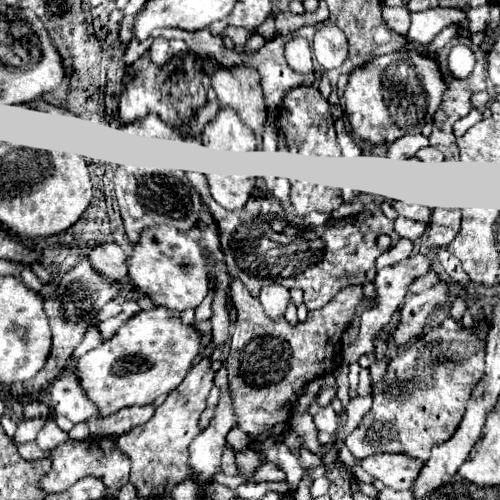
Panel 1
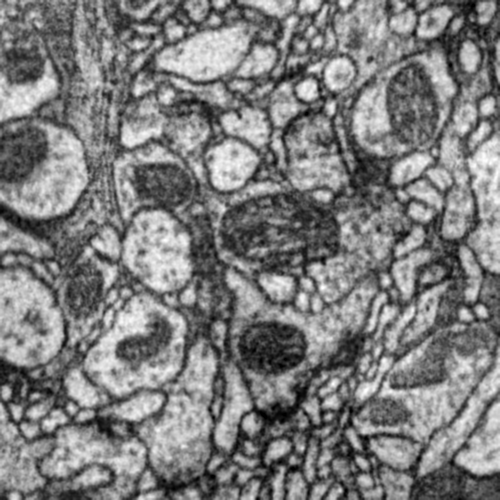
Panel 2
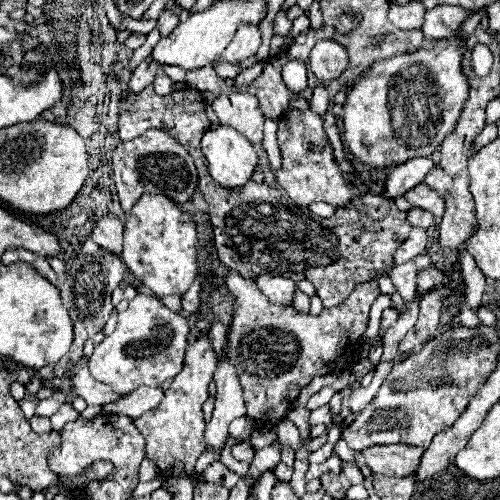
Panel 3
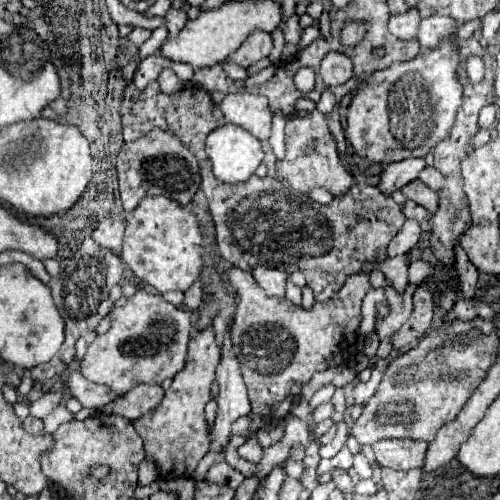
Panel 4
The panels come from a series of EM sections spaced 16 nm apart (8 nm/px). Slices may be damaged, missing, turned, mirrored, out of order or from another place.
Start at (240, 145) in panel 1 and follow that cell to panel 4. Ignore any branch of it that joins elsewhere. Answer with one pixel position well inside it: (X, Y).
(236, 155)

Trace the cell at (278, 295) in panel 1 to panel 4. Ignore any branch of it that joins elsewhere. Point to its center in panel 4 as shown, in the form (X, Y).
(274, 282)

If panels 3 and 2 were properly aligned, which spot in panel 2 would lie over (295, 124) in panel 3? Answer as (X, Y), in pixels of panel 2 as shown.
(304, 127)

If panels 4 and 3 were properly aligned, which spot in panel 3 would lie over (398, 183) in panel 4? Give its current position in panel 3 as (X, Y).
(403, 189)

